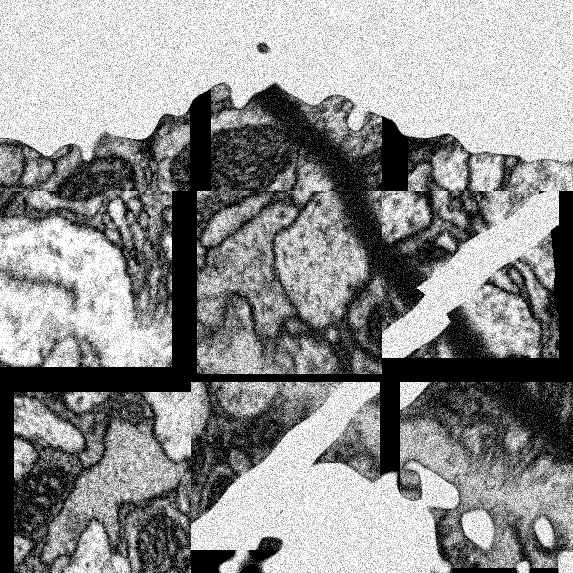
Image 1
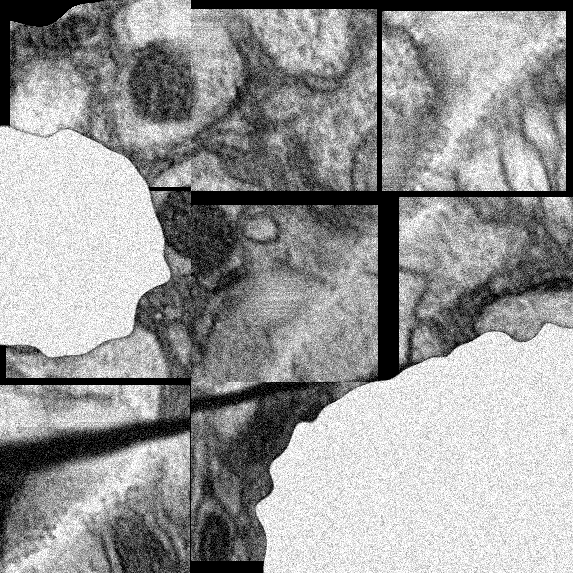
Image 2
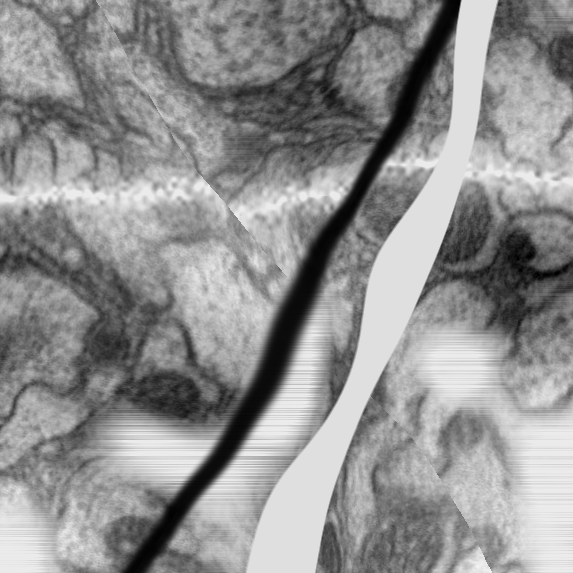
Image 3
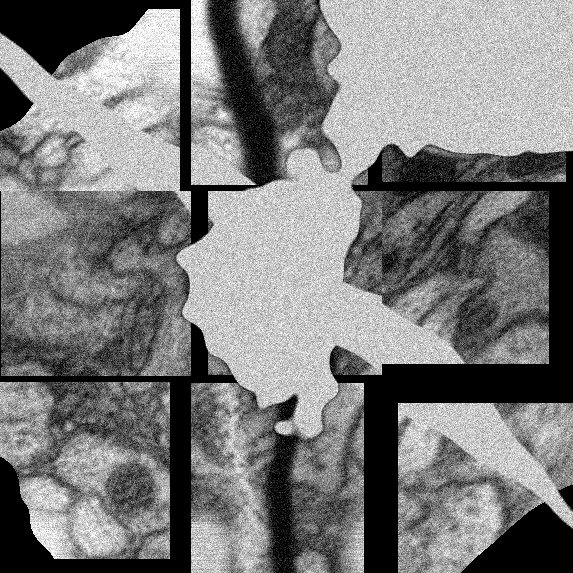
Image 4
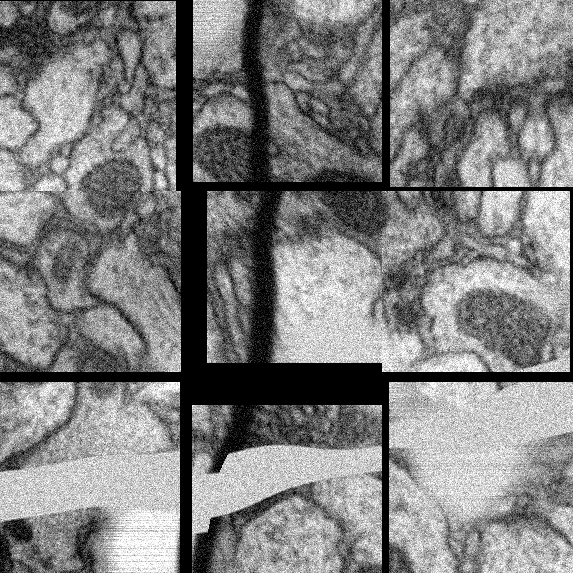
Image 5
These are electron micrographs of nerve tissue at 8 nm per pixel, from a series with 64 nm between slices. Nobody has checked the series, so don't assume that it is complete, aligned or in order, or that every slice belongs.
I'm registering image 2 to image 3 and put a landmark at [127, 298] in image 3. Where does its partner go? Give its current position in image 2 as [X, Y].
[451, 314]

